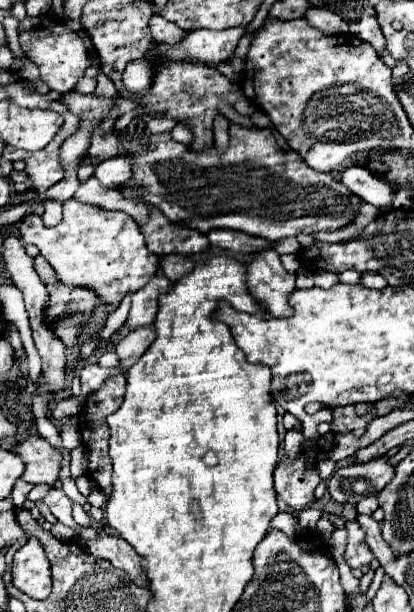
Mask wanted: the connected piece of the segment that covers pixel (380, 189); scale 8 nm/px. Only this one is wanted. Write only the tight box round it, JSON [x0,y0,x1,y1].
[341,166,393,208]

